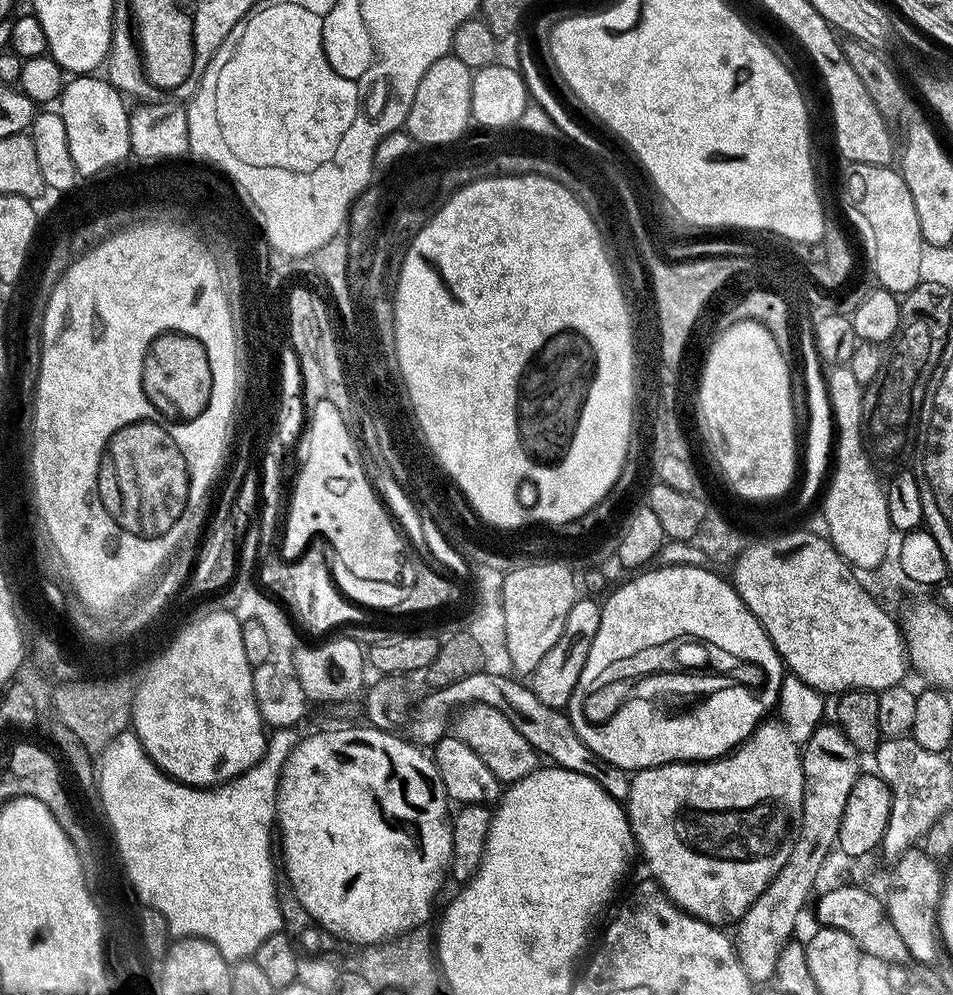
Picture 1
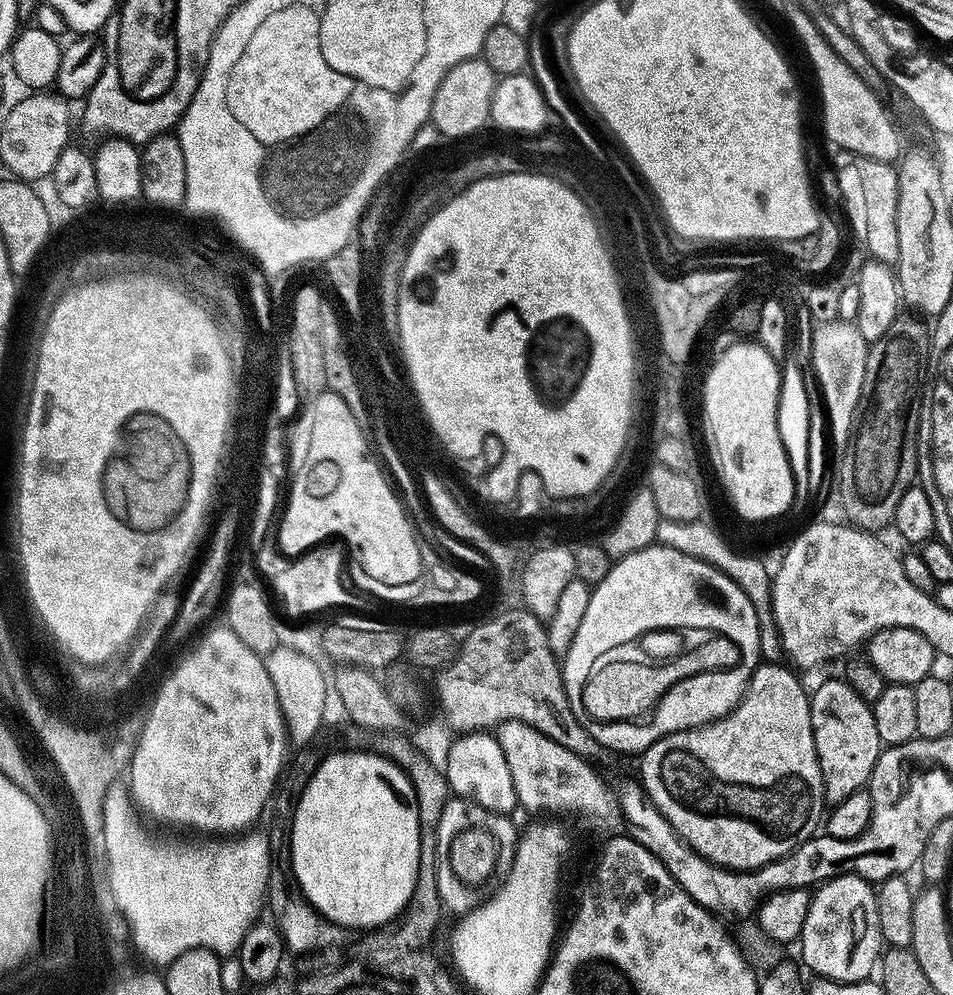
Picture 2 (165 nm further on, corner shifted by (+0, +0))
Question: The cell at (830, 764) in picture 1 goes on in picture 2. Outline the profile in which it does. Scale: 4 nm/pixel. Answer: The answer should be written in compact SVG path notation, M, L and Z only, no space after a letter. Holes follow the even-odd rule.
M840 678L822 683L815 692L813 690L809 699L815 753L818 754L824 779L824 799L839 802L867 785L884 749L876 728L873 707Z

